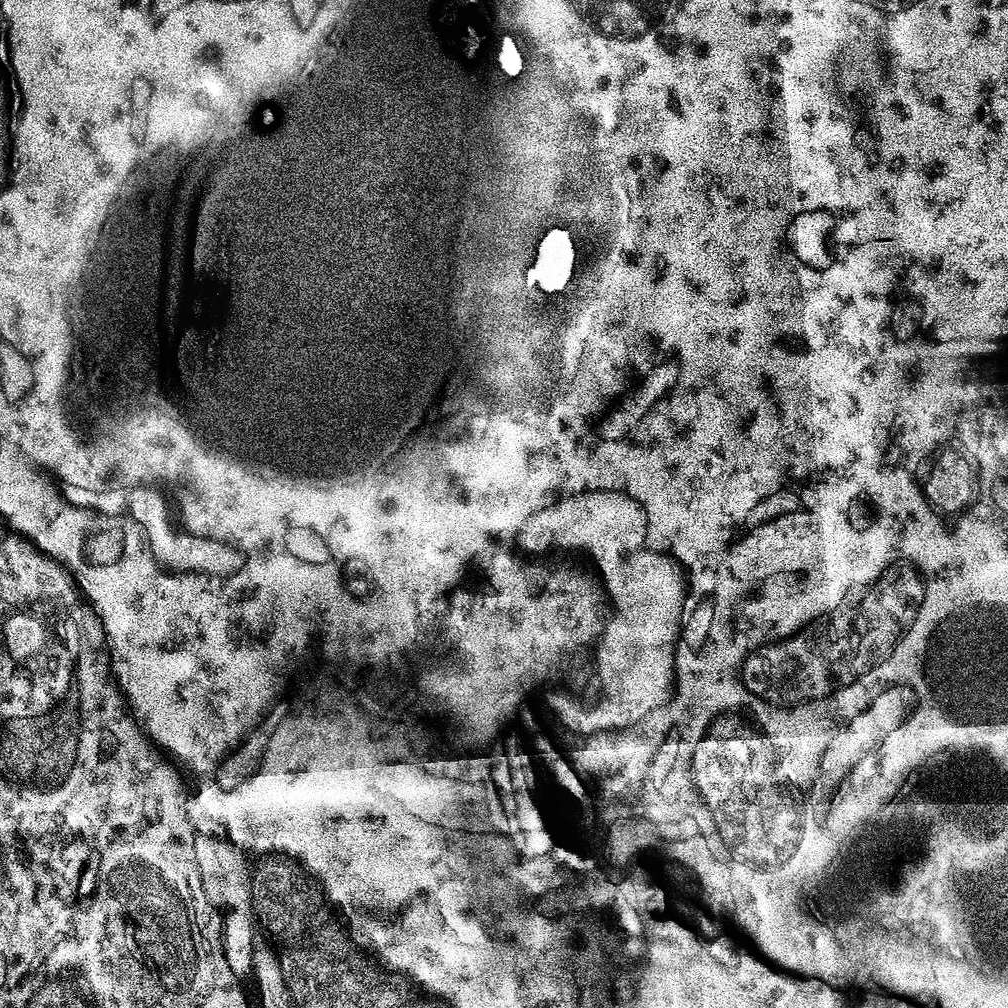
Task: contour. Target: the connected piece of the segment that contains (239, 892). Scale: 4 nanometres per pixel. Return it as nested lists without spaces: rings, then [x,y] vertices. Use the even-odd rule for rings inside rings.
[[[196,836],[192,849],[198,862],[198,878],[202,878],[202,890],[206,890],[206,898],[222,912],[222,935],[224,937],[224,953],[227,965],[235,977],[248,976],[252,973],[252,962],[254,960],[254,931],[256,930],[255,913],[249,914],[248,922],[234,922],[234,910],[230,904],[251,904],[251,890],[249,888],[249,873],[244,872],[240,864],[236,864],[238,849],[231,844],[227,838],[215,840],[212,836]]]

